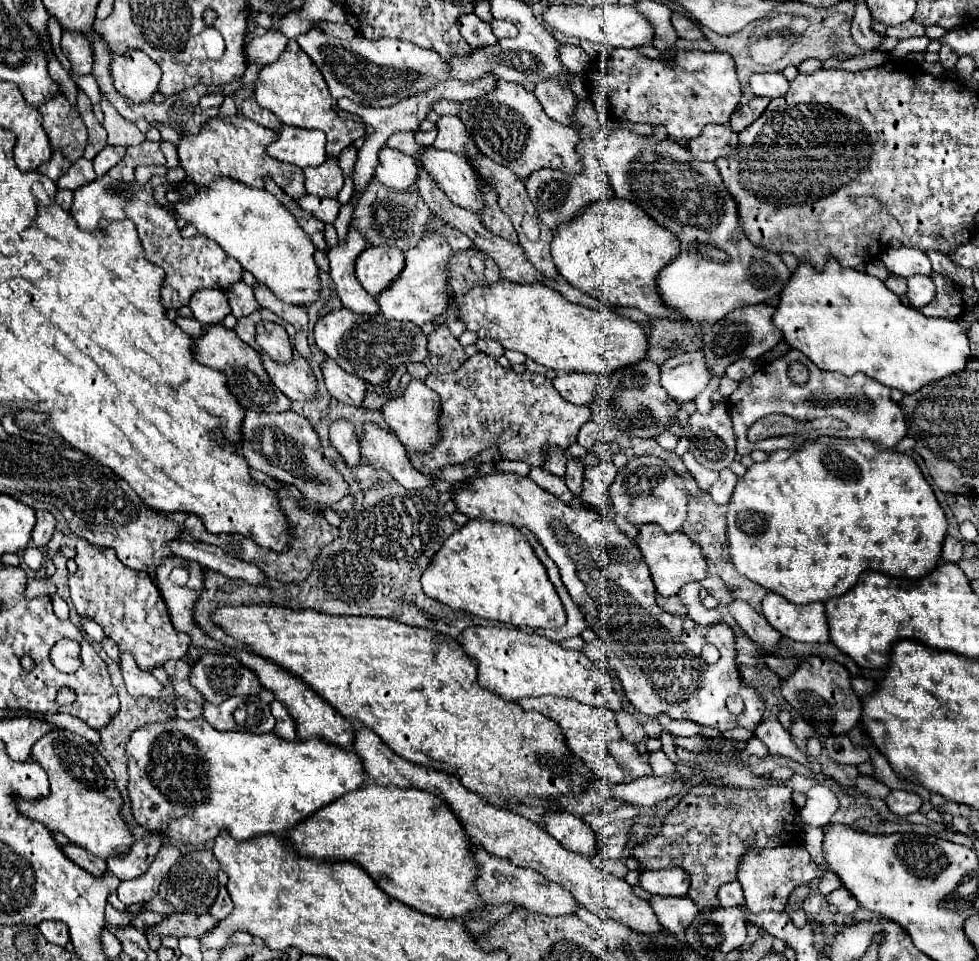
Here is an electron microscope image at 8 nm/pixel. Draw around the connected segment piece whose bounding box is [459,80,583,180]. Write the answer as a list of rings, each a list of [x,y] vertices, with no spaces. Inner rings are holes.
[[[499,80],[499,86],[489,96],[483,96],[479,100],[467,100],[459,106],[461,106],[459,118],[467,126],[467,130],[471,132],[479,152],[489,156],[497,164],[503,164],[505,168],[515,172],[515,176],[521,176],[521,180],[527,180],[533,172],[537,172],[541,168],[561,170],[561,172],[567,172],[567,174],[579,174],[583,170],[581,156],[577,154],[579,134],[575,130],[563,126],[563,124],[557,124],[555,120],[549,120],[547,114],[541,108],[539,100],[535,98],[535,94],[527,92],[523,86],[507,82],[507,80]]]

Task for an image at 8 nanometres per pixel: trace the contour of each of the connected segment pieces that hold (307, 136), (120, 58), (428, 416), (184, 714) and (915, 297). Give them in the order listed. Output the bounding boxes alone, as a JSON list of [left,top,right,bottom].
[[267,126,325,168],[111,50,161,104],[383,380,441,454],[175,698,203,720],[907,274,935,308]]

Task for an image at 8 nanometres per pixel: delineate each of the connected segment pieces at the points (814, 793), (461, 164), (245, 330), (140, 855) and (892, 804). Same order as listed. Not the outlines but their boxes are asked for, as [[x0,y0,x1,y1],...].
[[801,784,839,828],[419,146,483,212],[235,308,296,350],[107,832,161,880],[885,790,921,816]]

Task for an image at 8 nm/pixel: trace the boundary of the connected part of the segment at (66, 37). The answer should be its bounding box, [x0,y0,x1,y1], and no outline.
[61,32,93,74]

